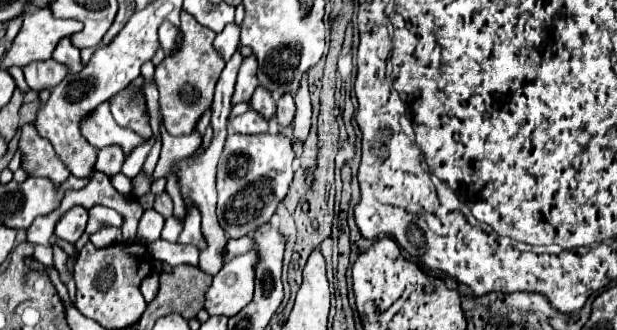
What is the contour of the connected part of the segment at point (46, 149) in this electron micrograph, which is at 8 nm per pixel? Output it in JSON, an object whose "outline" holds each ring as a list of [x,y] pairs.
{"outline":[[[25,124],[21,128],[19,148],[23,150],[23,168],[31,176],[51,180],[55,188],[59,188],[69,178],[69,170],[61,166],[61,160],[57,160],[53,146],[33,132],[33,124]]]}

